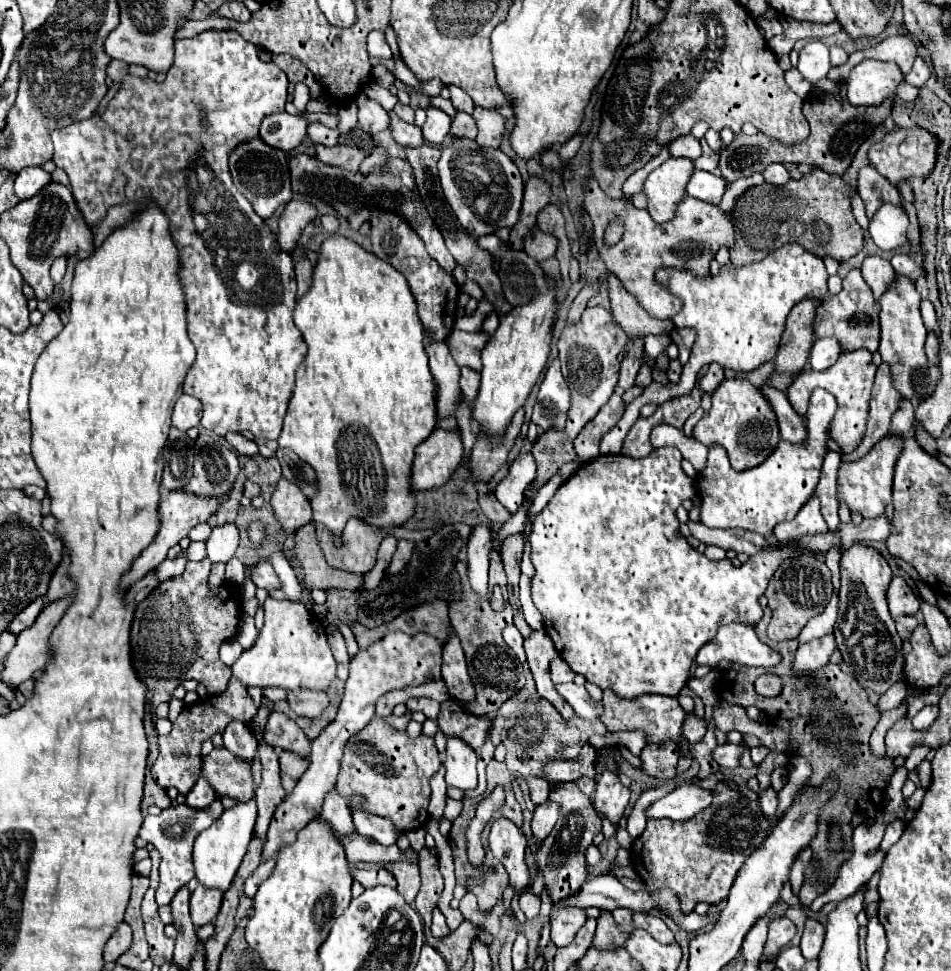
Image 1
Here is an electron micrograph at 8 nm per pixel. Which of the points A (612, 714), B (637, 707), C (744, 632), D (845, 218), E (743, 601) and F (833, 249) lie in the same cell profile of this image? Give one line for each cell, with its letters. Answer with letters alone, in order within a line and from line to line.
A B
C
D F
E

